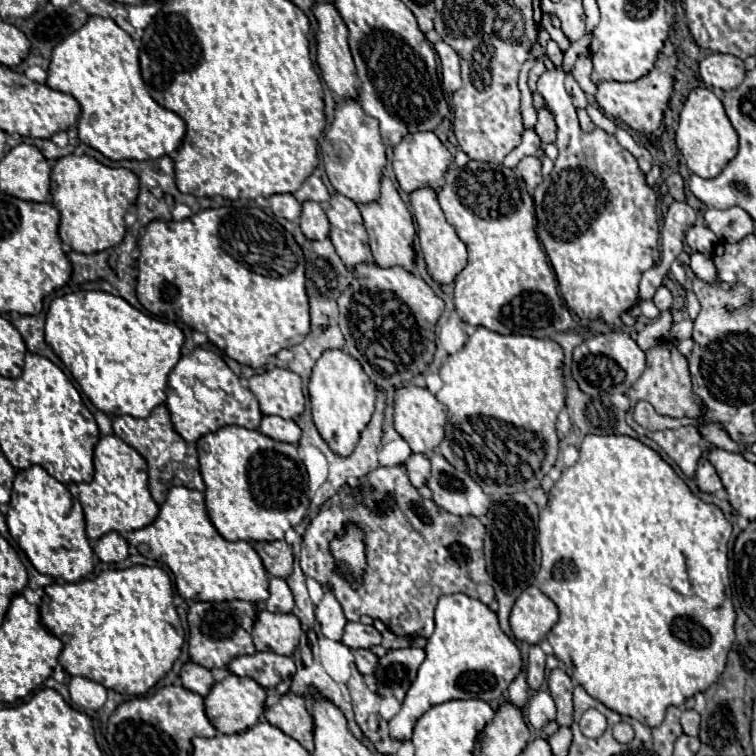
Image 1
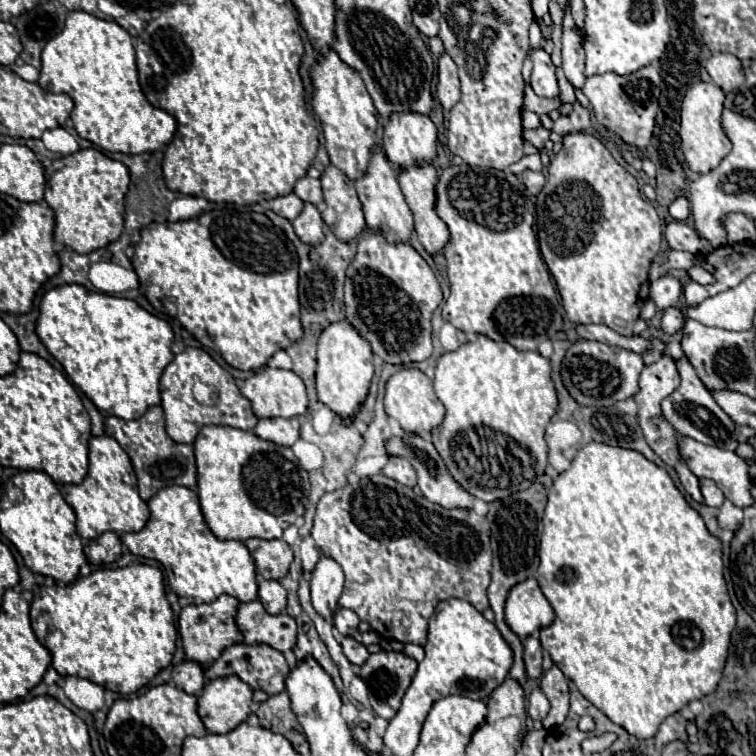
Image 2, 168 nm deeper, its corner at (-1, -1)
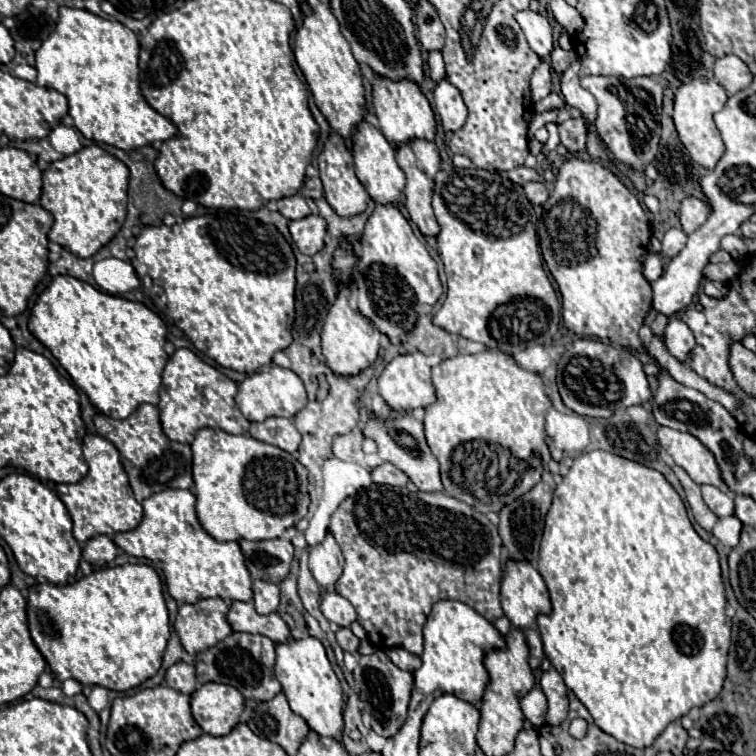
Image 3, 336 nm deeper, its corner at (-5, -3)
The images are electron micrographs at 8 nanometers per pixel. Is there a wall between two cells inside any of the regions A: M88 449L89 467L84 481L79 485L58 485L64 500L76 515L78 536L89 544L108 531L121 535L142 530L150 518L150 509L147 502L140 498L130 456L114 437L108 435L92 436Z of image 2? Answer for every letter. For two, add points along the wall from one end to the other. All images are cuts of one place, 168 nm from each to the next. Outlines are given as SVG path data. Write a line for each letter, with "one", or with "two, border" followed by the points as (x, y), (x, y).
A: one

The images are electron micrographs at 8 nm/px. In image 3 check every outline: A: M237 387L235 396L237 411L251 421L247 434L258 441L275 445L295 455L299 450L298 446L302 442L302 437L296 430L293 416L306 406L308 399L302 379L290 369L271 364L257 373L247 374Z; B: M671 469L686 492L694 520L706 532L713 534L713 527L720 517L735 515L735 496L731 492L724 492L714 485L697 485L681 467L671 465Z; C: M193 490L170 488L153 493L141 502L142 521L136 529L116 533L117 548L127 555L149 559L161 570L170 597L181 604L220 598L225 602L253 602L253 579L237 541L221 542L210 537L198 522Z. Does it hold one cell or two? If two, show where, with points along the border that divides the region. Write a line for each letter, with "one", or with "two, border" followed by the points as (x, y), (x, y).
A: two, border (292, 418), (269, 416), (264, 420), (251, 422)
B: two, border (701, 486), (699, 489), (703, 501), (719, 517)
C: one

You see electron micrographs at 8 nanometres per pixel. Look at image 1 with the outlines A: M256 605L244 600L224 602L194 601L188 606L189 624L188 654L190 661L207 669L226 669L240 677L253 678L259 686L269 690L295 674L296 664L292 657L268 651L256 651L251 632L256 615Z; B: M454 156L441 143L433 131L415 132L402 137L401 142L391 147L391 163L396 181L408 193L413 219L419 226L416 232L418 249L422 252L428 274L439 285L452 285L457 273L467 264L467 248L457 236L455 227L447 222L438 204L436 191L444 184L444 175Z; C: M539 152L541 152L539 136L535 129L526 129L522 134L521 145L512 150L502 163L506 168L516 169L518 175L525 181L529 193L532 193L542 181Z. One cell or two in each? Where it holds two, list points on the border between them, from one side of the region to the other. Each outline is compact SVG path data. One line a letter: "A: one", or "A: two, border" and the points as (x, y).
A: two, border (255, 650), (253, 653), (233, 657), (226, 664), (227, 667)
B: two, border (436, 190), (429, 185), (423, 185), (408, 193)
C: two, border (538, 154), (527, 155), (515, 166), (516, 168)

